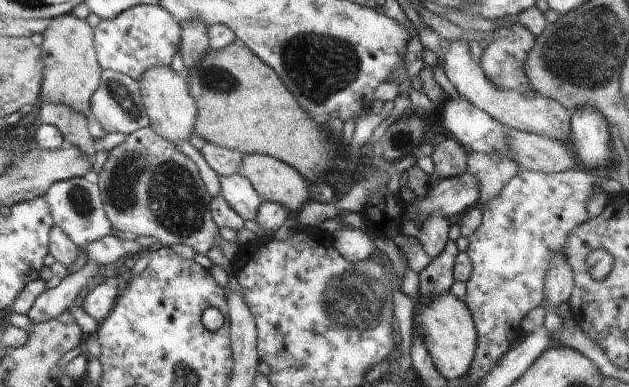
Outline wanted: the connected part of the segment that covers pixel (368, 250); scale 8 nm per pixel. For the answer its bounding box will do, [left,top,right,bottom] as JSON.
[333,228,378,263]

